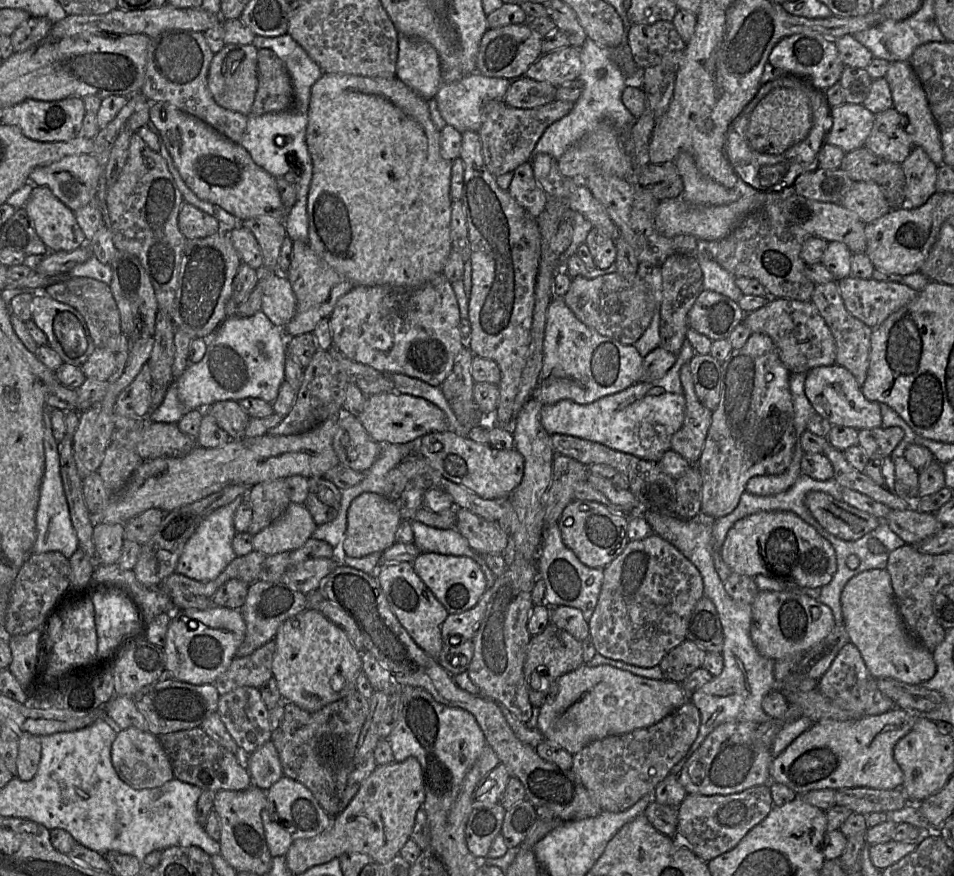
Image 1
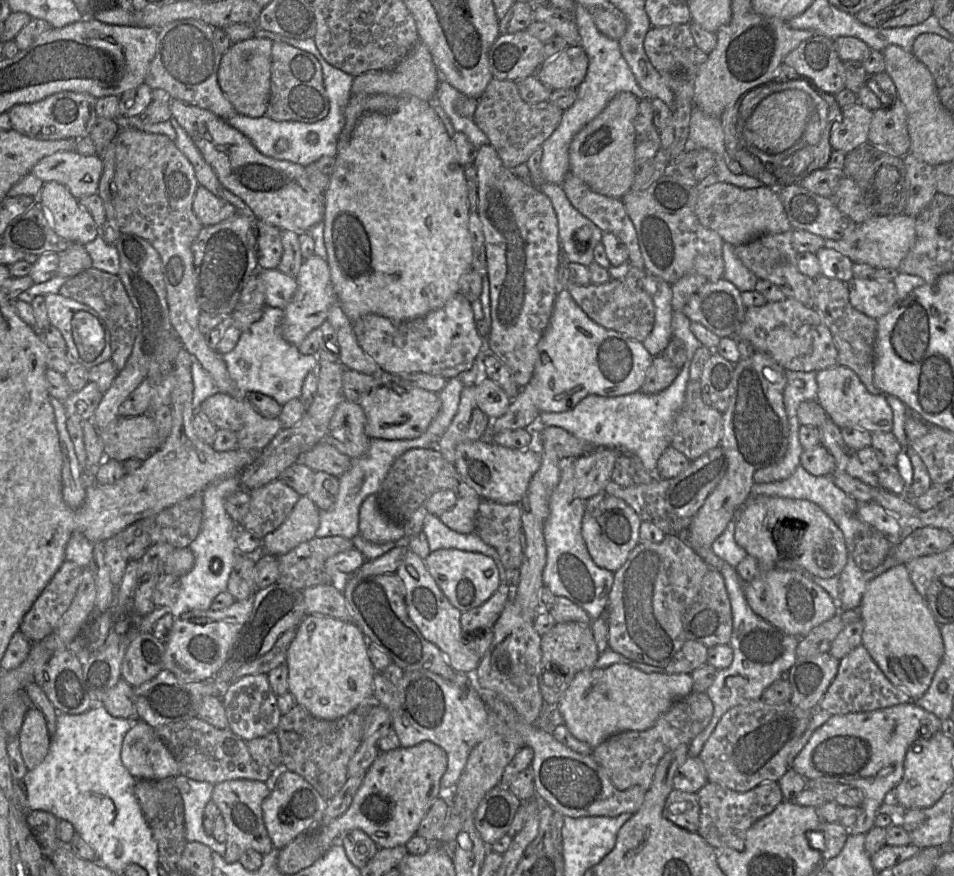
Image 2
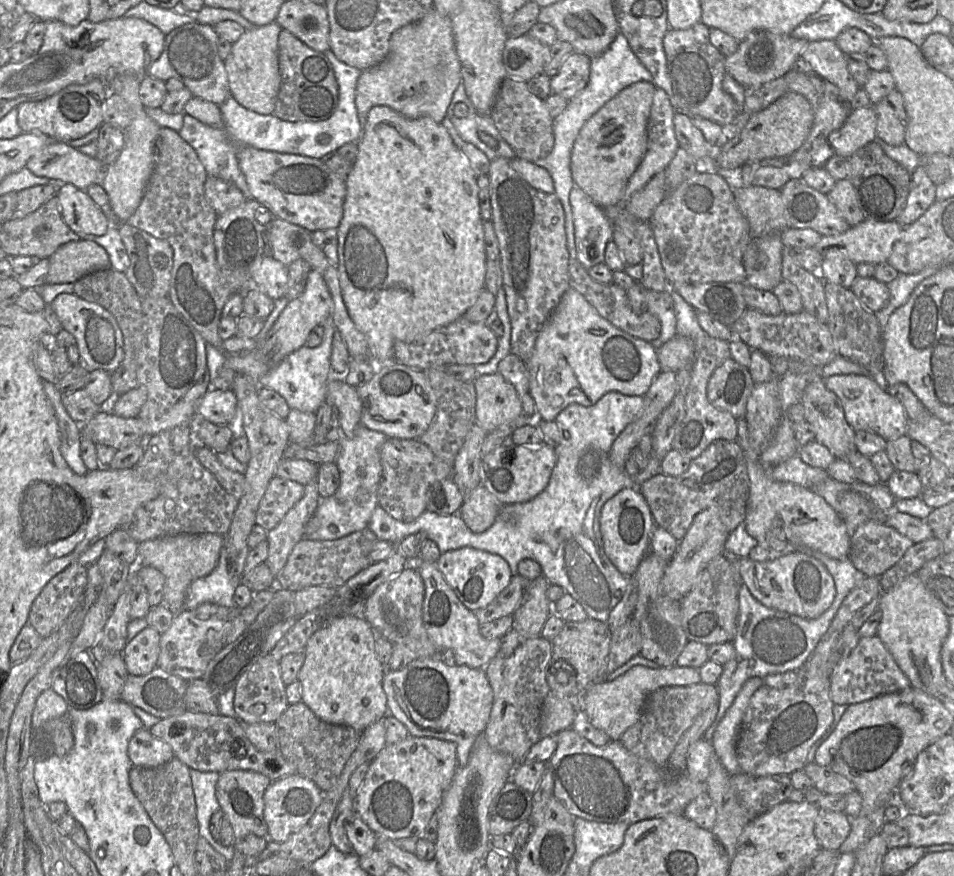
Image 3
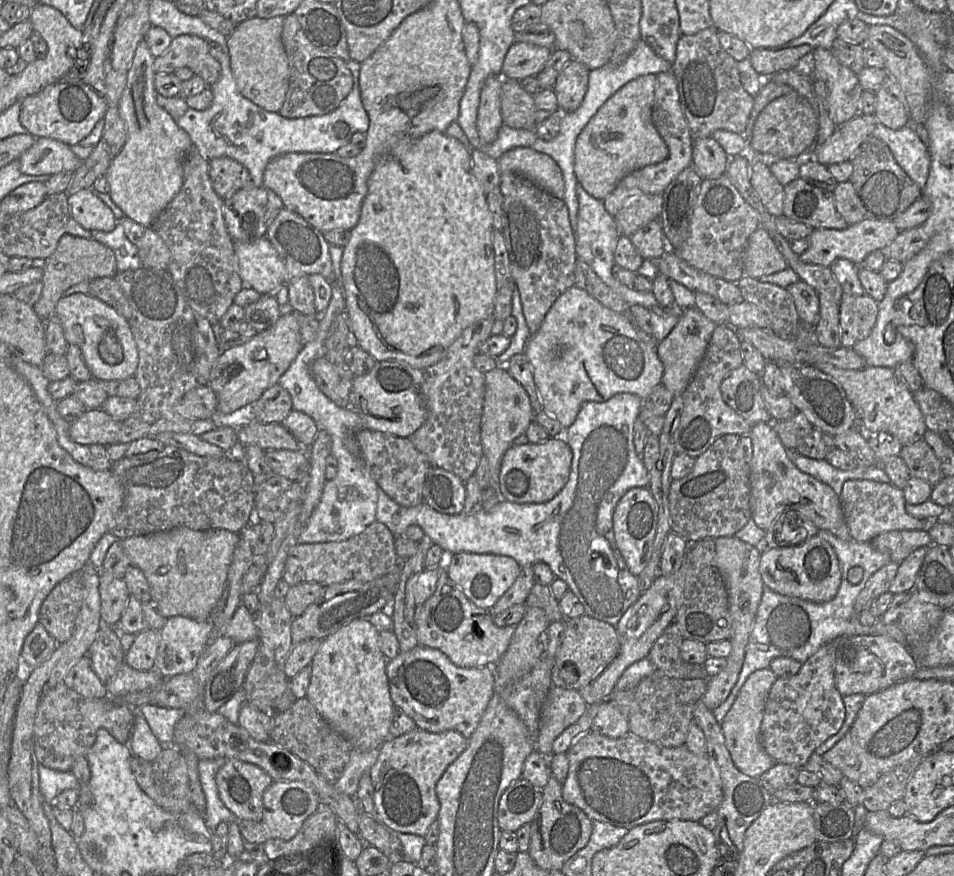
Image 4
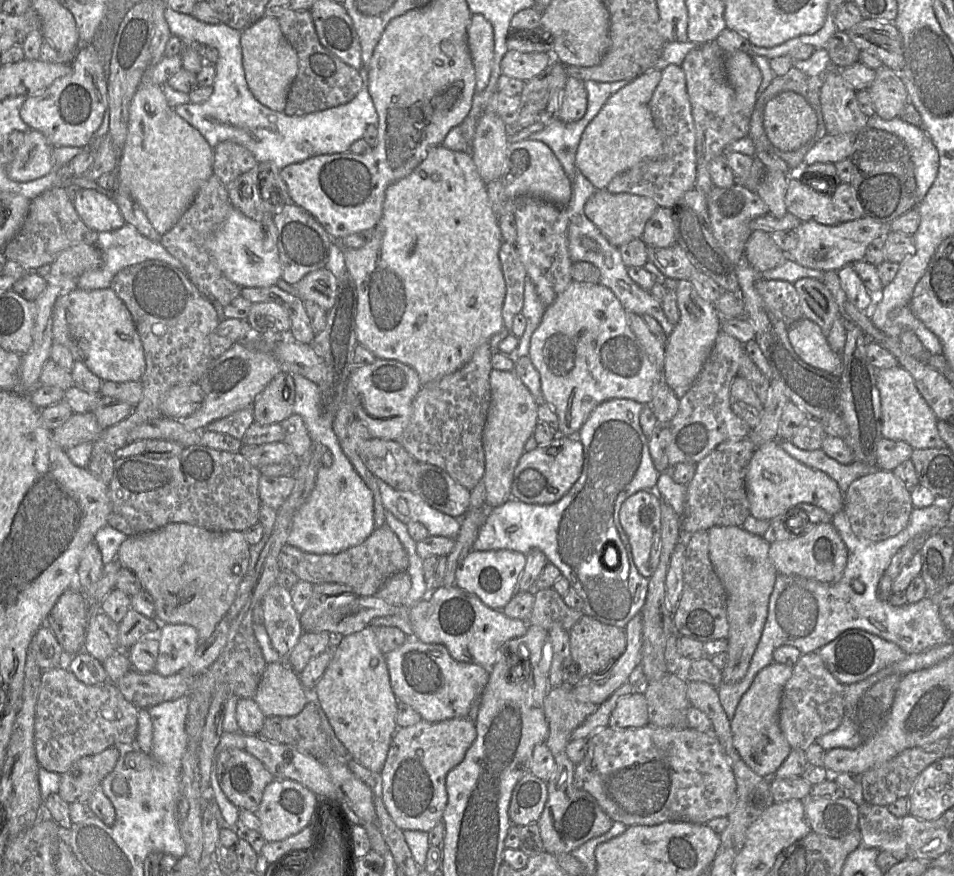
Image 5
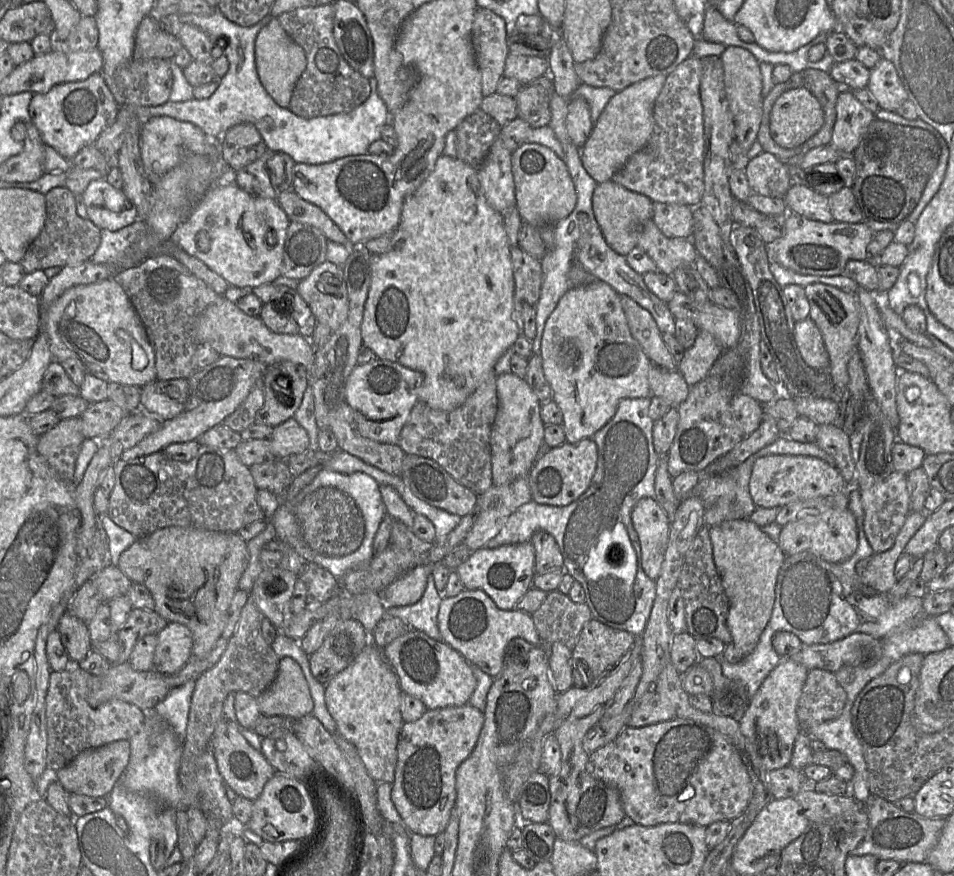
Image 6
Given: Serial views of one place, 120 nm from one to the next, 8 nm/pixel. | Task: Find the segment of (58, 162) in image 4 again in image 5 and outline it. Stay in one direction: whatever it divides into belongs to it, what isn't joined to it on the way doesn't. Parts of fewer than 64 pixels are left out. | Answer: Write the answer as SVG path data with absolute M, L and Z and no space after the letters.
M29 129L6 168L7 176L15 182L29 182L49 174L55 169L52 150L53 146L41 132Z

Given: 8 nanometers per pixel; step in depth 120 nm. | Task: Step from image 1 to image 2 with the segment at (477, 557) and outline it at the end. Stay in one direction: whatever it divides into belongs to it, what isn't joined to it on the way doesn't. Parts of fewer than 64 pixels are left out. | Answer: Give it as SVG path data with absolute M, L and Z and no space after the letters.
M427 513L422 532L426 535L429 548L432 551L440 549L458 549L478 552L491 557L497 564L502 583L505 581L505 567L495 548L486 544L476 533L462 534L446 526L439 516Z

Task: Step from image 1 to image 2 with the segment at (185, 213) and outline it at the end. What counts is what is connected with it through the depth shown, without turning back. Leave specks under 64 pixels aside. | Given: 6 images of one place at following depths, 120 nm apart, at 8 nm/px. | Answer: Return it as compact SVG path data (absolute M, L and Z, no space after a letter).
M202 186L196 191L193 212L203 227L218 224L238 213L235 206Z

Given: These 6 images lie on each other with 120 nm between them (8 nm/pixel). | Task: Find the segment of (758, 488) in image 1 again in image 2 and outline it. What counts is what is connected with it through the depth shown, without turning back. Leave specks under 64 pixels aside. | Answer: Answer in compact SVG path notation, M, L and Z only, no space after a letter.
M790 430L787 451L782 460L775 465L757 470L753 475L754 482L756 484L770 483L788 478L800 465L804 450L800 443L799 433Z

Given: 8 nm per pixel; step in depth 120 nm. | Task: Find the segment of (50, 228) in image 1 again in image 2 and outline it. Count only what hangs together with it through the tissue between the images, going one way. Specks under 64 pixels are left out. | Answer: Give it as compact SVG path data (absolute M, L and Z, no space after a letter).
M58 182L44 183L36 204L48 214L55 233L71 243L86 245L100 235L92 215Z

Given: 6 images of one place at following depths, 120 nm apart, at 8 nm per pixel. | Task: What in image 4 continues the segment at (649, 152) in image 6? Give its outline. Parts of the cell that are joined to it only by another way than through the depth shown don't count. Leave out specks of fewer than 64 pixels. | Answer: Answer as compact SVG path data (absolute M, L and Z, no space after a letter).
M671 71L660 72L656 76L656 89L651 119L657 132L666 143L669 154L663 162L633 171L617 184L615 189L603 201L606 211L613 218L623 208L624 202L628 198L642 195L662 196L668 185L683 170L692 167L693 139L679 102L677 81Z

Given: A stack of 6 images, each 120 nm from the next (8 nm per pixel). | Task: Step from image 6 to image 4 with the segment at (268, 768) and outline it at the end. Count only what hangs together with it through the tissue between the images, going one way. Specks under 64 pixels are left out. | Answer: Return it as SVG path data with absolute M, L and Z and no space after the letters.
M228 758L216 774L219 798L236 820L262 821L263 793L273 779L255 764Z

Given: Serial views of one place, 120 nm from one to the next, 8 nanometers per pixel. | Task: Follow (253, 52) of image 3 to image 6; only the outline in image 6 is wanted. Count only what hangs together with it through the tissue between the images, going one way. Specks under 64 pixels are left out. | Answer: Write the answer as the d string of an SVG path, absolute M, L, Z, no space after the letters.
M273 17L255 40L255 64L259 80L277 105L288 108L294 88L304 72L307 60L301 46L287 34L278 18Z

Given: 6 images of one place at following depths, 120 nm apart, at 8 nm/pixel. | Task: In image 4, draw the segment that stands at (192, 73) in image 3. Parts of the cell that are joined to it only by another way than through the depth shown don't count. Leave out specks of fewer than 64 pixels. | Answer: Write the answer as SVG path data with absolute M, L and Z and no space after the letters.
M195 35L173 38L168 50L153 63L155 74L171 74L182 67L192 70L208 87L213 86L221 75L220 62L211 56L209 42Z

